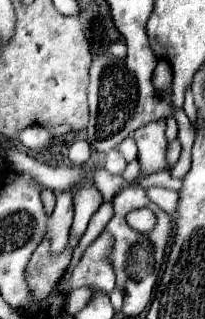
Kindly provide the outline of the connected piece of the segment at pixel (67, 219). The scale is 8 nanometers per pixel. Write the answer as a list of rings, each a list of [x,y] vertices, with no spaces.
[[[62,191],[56,201],[54,213],[48,217],[48,231],[46,239],[52,241],[52,253],[58,255],[68,241],[72,225],[72,191]]]

